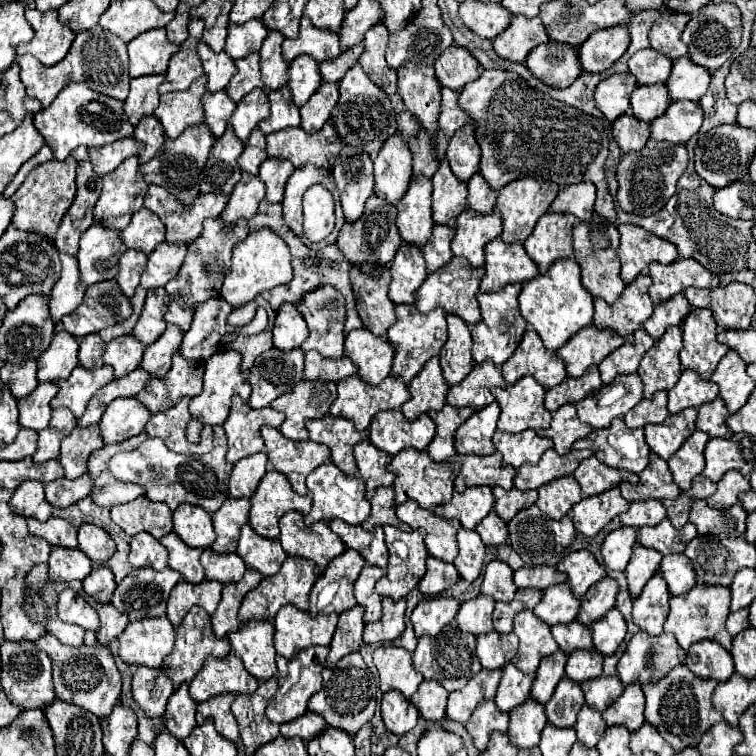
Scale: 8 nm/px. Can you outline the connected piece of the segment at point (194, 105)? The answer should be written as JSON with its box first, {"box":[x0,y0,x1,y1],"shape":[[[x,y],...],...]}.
{"box":[154,76,206,138],"shape":[[[200,76],[188,90],[184,92],[168,92],[160,96],[160,106],[154,116],[162,122],[166,138],[176,138],[188,126],[204,122],[204,110],[200,104],[200,96],[206,92],[206,78]]]}

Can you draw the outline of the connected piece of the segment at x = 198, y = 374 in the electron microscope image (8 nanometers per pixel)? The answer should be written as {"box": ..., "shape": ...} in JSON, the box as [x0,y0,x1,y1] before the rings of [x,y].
{"box":[136,354,204,414],"shape":[[[174,354],[174,364],[170,372],[164,378],[152,378],[146,382],[144,390],[136,396],[140,404],[144,404],[150,414],[164,412],[180,398],[194,398],[202,392],[202,376],[204,376],[204,364],[196,360],[186,360],[180,354]]]}

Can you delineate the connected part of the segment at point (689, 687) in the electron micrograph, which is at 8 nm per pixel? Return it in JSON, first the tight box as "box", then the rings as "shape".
{"box":[644,664,722,750],"shape":[[[680,664],[672,670],[672,674],[664,676],[662,680],[654,684],[644,686],[646,694],[646,710],[644,718],[656,726],[658,734],[676,750],[684,750],[688,746],[698,746],[702,734],[716,722],[722,720],[722,716],[712,706],[712,696],[716,690],[716,680],[702,680],[694,676],[686,664]]]}

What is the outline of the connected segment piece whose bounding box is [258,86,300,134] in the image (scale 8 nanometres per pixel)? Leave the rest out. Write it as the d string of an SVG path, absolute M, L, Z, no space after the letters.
M284 86L282 90L270 92L268 98L270 98L270 116L268 120L262 120L258 124L258 130L262 134L272 134L284 128L300 126L300 112L298 112L298 106L292 102L292 94L288 86Z

